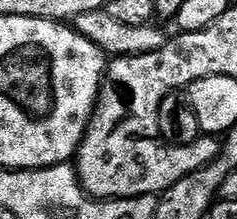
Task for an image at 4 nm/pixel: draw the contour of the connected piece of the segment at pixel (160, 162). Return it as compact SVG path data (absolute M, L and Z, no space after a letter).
M172 38L166 39L165 44L154 52L139 54L138 56L119 56L108 61L105 75L101 79L101 88L97 91L93 115L89 119L89 128L85 131L85 136L81 140L81 146L77 149L75 157L78 181L88 195L99 200L133 200L137 196L157 196L172 188L175 182L179 182L185 176L190 176L191 173L198 172L200 168L205 168L221 153L221 144L212 135L201 134L193 144L185 147L174 147L158 135L158 112L161 101L174 95L178 90L183 90L183 82L177 82L177 43Z

